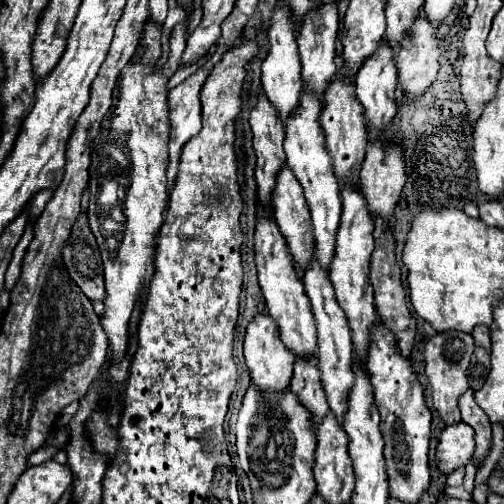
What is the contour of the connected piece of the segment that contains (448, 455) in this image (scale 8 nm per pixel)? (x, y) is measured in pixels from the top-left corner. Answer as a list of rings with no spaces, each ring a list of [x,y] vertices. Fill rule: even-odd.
[[[460,422],[460,424],[444,428],[436,448],[436,464],[442,474],[450,474],[456,468],[468,464],[474,450],[472,438],[474,434],[468,424]]]

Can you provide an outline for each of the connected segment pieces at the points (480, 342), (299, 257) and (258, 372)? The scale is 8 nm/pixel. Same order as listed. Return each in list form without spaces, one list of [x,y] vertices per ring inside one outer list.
[[[476,326],[470,334],[472,334],[476,346],[480,346],[480,348],[484,348],[484,350],[490,350],[490,334],[488,334],[488,326]]]
[[[284,164],[276,176],[276,186],[272,190],[272,210],[274,210],[274,218],[280,226],[280,232],[284,234],[288,248],[296,260],[296,266],[300,270],[306,268],[306,264],[312,258],[314,252],[314,234],[312,234],[312,220],[310,220],[310,210],[304,198],[304,190],[300,186],[300,182],[296,180],[296,176],[292,174],[292,170]]]
[[[256,314],[248,328],[246,328],[246,338],[244,338],[244,356],[246,356],[246,366],[252,376],[252,384],[260,386],[264,392],[284,392],[290,386],[292,378],[292,364],[296,360],[296,354],[284,346],[280,338],[280,330],[276,320],[270,318],[270,314]]]

